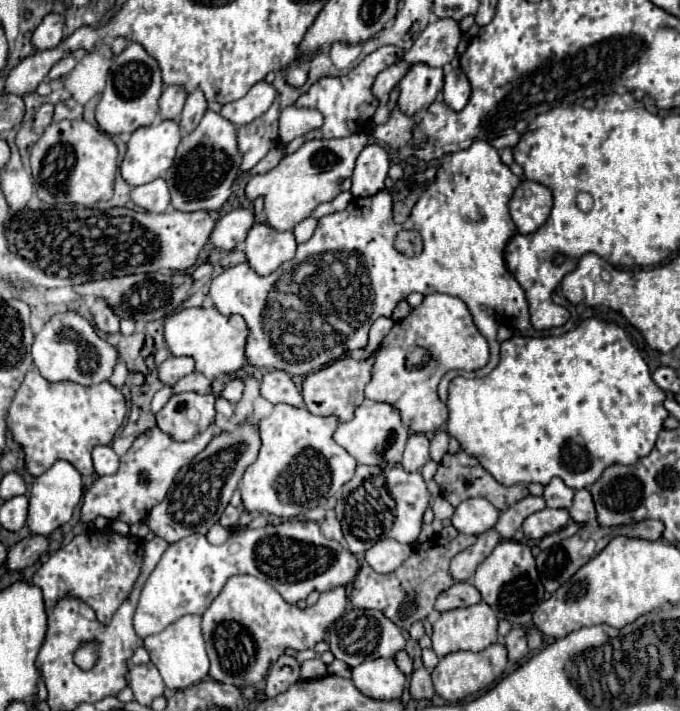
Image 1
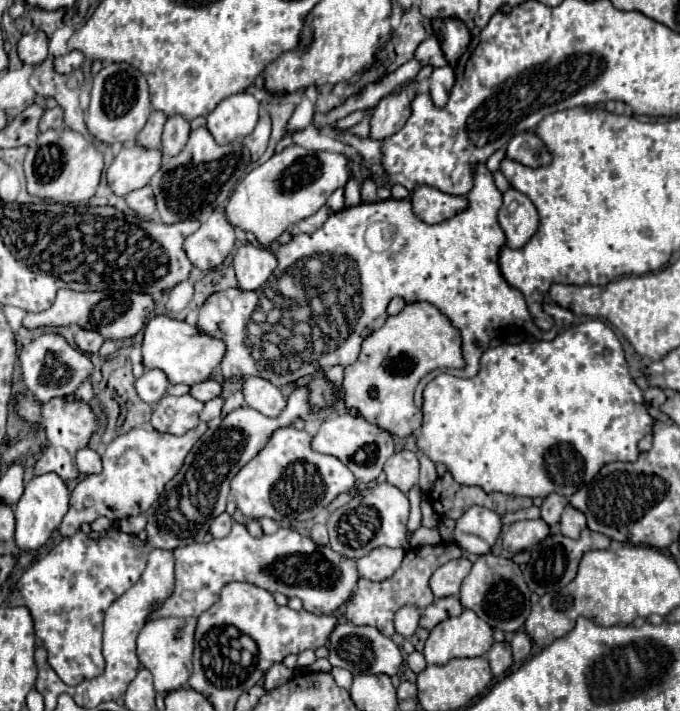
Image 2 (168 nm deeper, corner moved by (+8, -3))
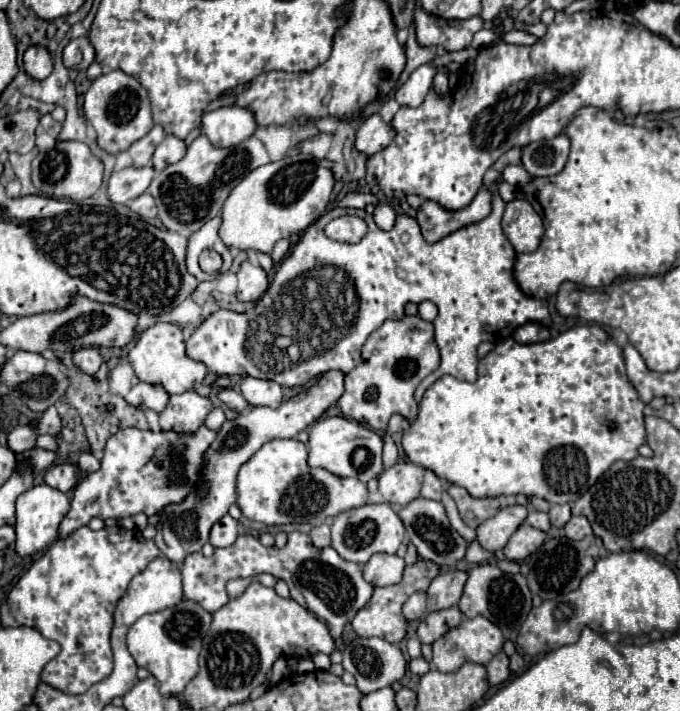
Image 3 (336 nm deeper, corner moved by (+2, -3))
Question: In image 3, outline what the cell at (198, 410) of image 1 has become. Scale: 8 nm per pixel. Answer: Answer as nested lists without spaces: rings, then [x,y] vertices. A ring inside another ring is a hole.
[[[194,391],[172,395],[166,409],[160,413],[160,427],[164,431],[194,433],[212,409],[212,401]]]

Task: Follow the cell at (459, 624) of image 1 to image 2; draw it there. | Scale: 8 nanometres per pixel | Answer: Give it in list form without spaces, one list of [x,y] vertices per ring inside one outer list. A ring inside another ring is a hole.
[[[464,609],[462,615],[450,617],[430,631],[422,653],[428,663],[444,665],[456,657],[482,657],[492,643],[490,625],[474,611]]]

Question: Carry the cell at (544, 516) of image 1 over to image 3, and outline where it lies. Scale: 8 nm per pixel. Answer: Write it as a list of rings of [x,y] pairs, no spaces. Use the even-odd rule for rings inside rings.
[[[522,523],[516,533],[510,537],[510,541],[506,543],[504,547],[504,555],[512,561],[524,561],[530,553],[534,553],[546,539],[546,533],[532,527],[532,525],[526,525]]]

